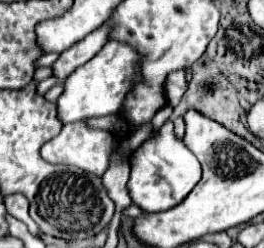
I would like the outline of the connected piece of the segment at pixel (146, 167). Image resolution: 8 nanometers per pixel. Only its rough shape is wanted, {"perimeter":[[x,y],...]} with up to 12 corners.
{"perimeter":[[166,121],[130,157],[128,193],[146,213],[176,207],[202,175]]}

